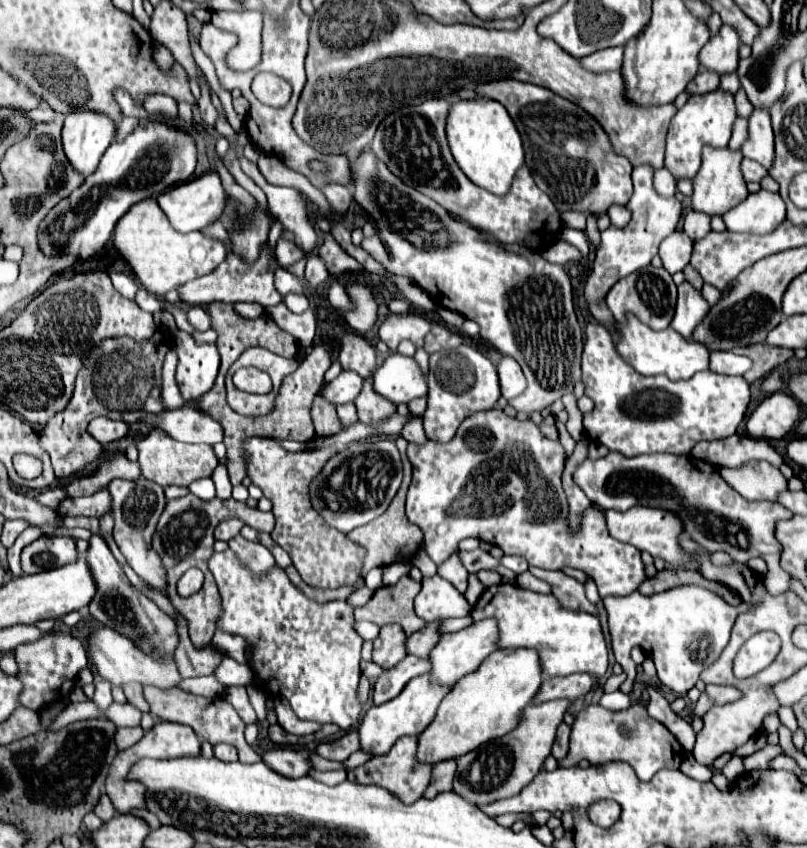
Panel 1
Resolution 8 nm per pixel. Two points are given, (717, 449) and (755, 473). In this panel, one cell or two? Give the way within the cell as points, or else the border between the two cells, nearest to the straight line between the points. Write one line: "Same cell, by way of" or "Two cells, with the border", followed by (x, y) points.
Two cells, with the border (719, 467), (733, 468), (739, 470), (740, 468), (747, 466), (749, 463), (759, 461), (765, 461), (765, 463), (770, 463), (773, 467), (779, 467)

